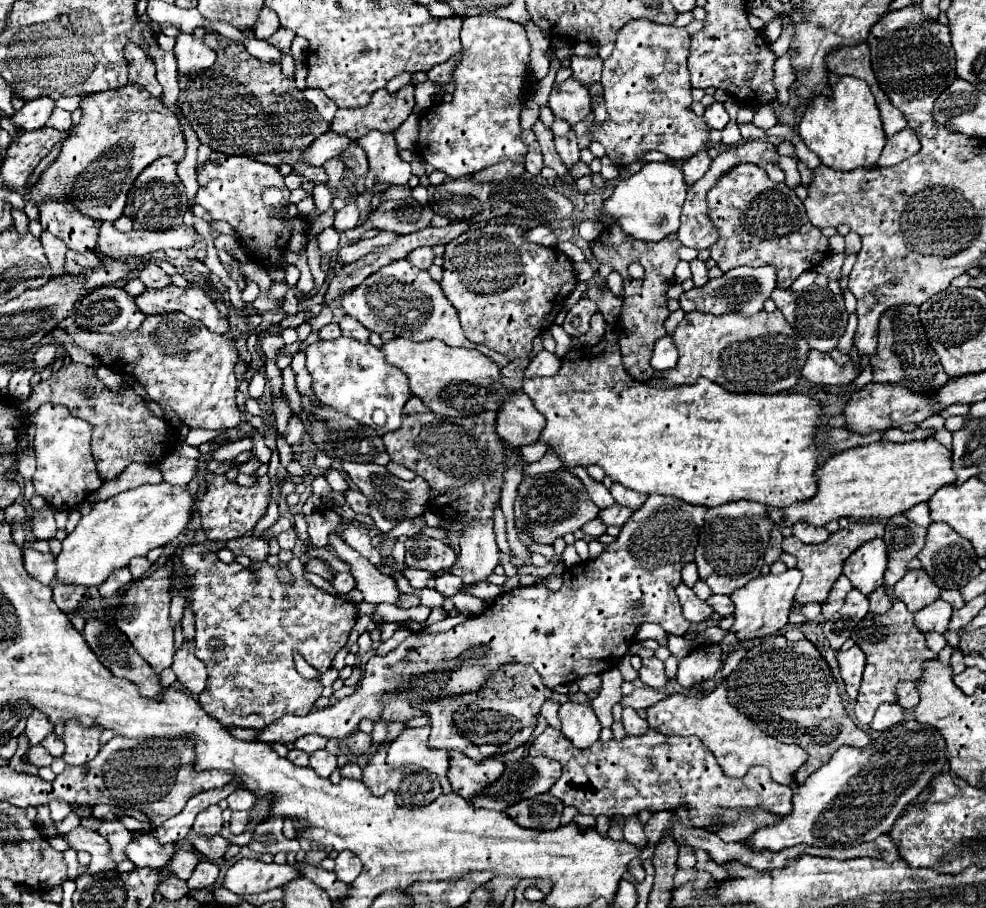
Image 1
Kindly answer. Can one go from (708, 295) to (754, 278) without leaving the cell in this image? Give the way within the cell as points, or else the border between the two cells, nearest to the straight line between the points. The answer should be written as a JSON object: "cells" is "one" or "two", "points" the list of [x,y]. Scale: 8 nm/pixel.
{"cells":"one","points":[[730,283]]}

